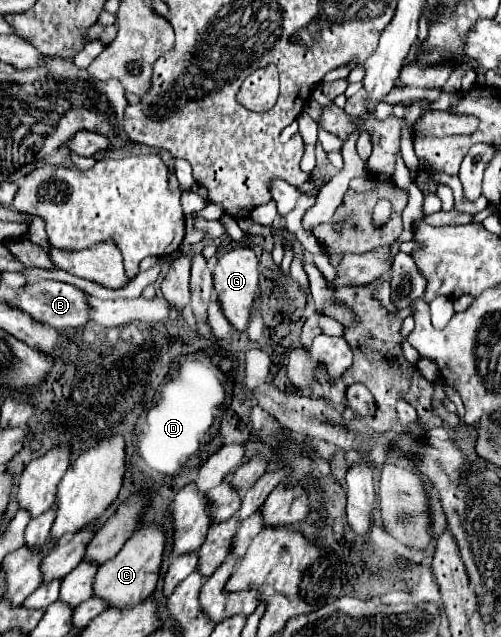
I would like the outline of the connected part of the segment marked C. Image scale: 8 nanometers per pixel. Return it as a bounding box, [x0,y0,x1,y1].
[94,526,164,608]

